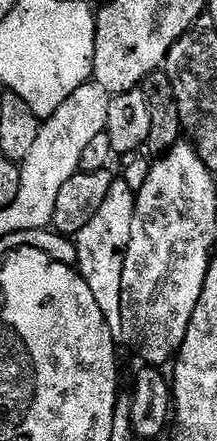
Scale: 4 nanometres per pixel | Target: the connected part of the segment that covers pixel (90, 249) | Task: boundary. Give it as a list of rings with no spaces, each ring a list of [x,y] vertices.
[[[122,178],[115,179],[108,190],[108,198],[104,198],[104,206],[100,206],[92,222],[88,222],[88,226],[84,226],[84,230],[80,230],[76,237],[76,267],[81,272],[84,282],[88,282],[88,290],[92,290],[108,326],[113,329],[117,329],[122,322],[122,275],[128,242],[132,238],[135,199],[135,189],[130,189]]]

